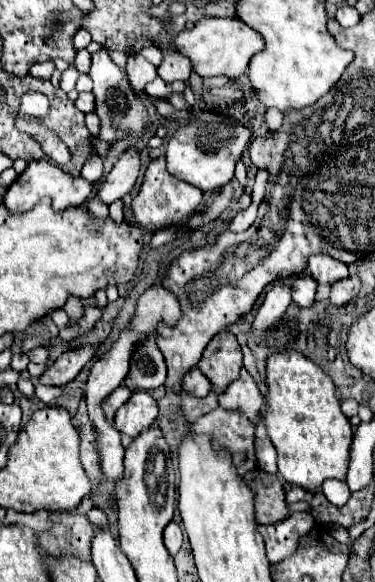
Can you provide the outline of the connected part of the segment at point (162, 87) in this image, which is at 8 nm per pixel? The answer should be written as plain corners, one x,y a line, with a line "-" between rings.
161,78
153,80
151,84
145,86
145,94
149,96
159,96
159,98
167,98
169,94
183,94
185,92
185,82
165,82

